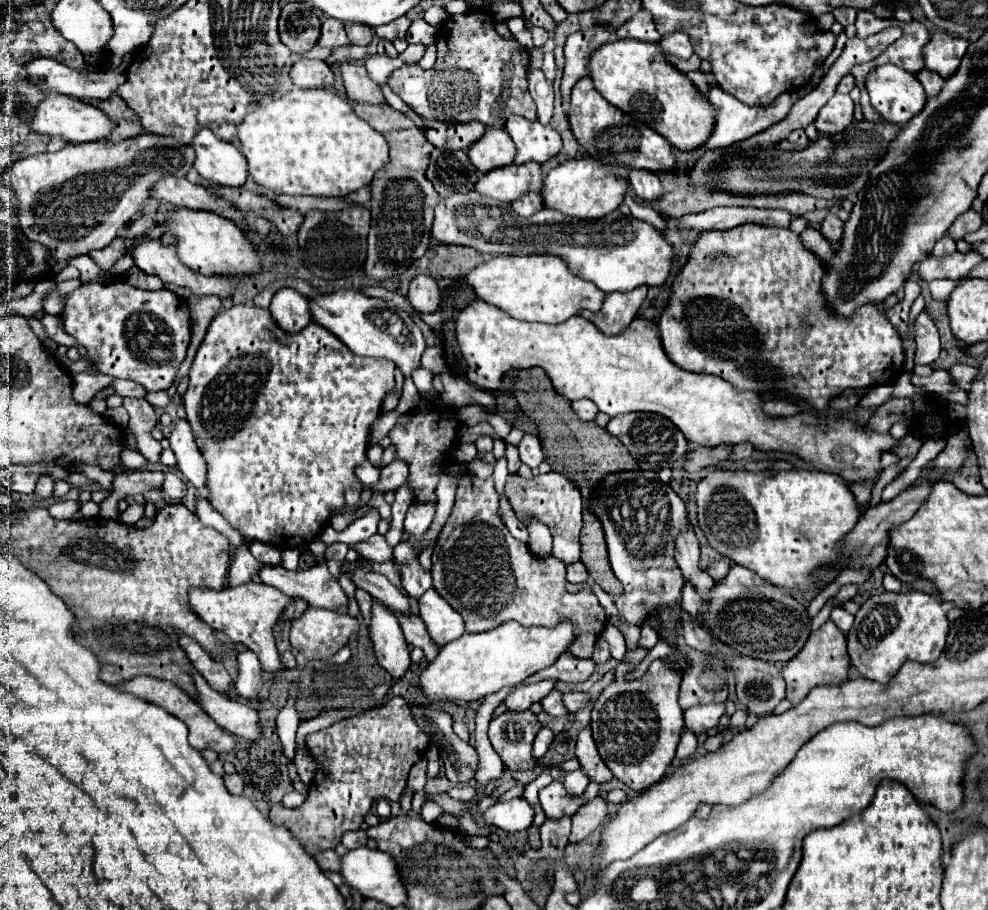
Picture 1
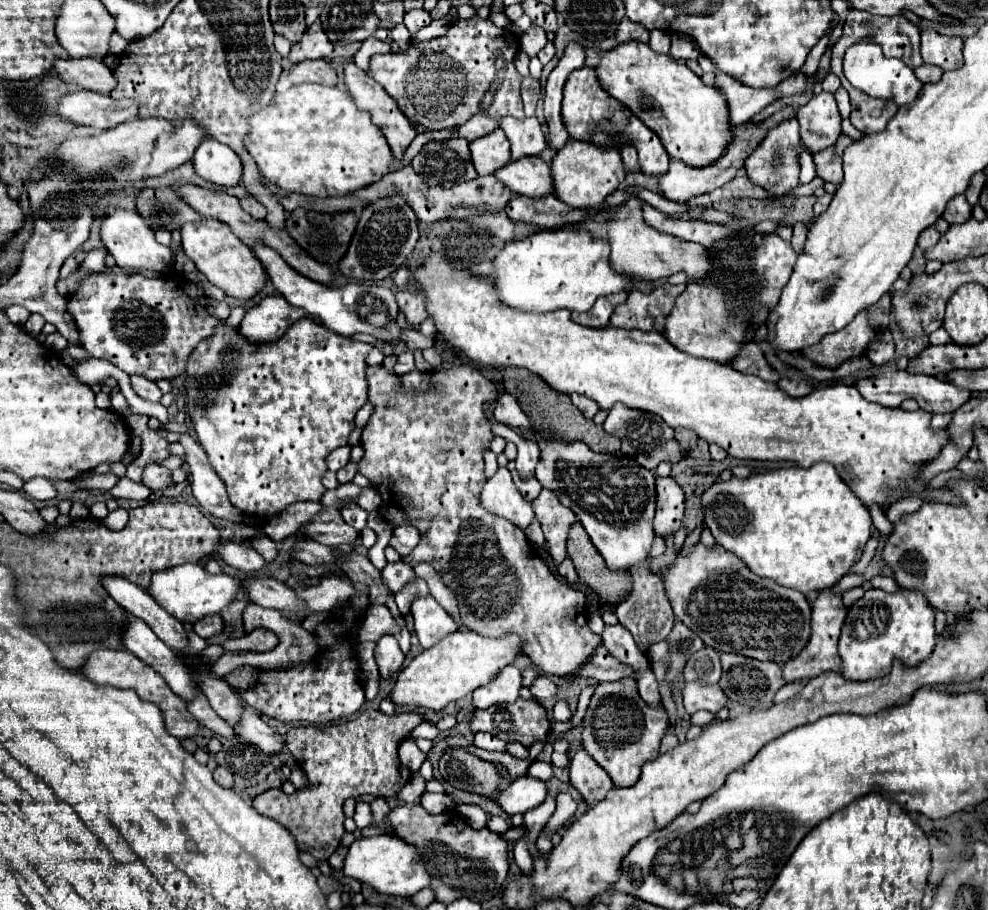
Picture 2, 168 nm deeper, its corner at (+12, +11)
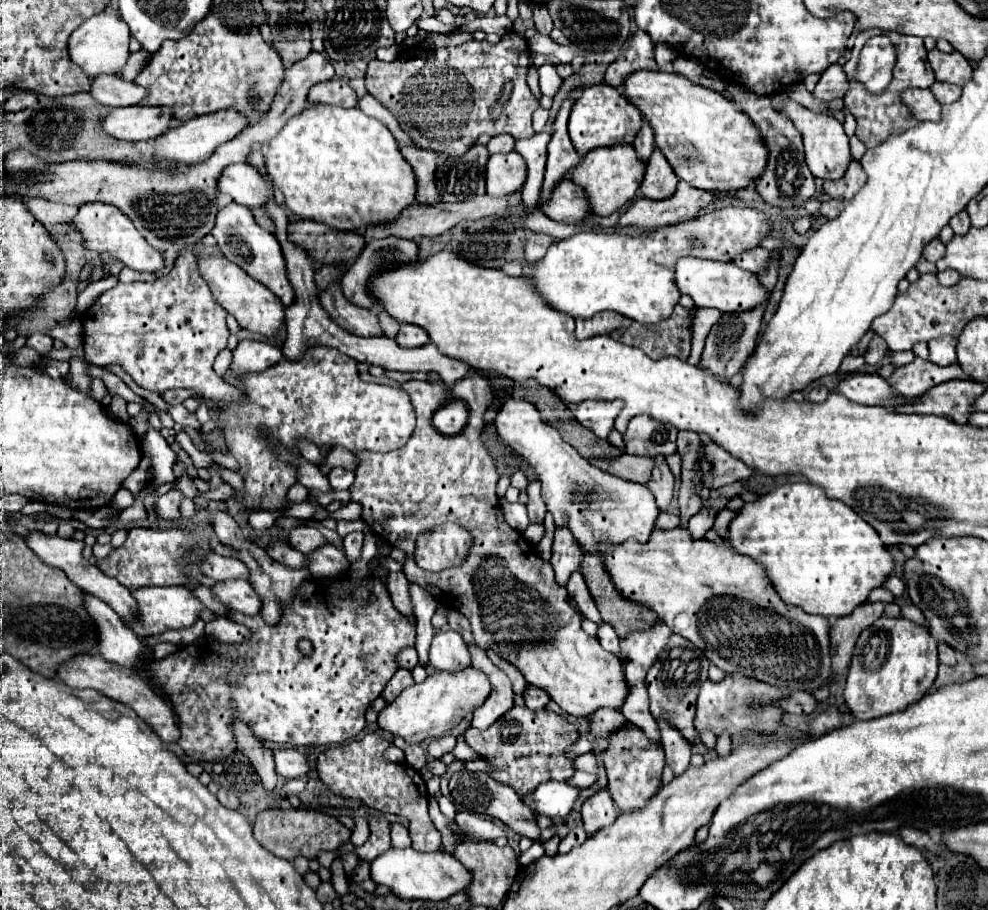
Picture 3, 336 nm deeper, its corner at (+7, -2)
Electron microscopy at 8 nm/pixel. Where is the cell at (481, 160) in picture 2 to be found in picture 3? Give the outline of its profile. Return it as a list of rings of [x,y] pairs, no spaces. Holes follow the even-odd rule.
[[[495,153],[487,163],[487,195],[503,197],[521,191],[527,165],[519,153]]]

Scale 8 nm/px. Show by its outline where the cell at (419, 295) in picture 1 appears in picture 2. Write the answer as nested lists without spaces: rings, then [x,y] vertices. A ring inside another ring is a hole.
[[[400,290],[396,294],[396,302],[398,302],[398,308],[406,314],[408,322],[418,326],[422,324],[426,318],[428,318],[428,312],[426,312],[426,296],[422,296],[420,290]]]

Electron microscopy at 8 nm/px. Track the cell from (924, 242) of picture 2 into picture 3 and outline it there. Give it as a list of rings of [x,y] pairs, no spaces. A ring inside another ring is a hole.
[[[939,239],[929,241],[929,243],[925,245],[925,249],[923,249],[923,257],[925,257],[927,261],[931,261],[931,263],[939,261],[943,255],[945,255],[945,245],[943,245]]]

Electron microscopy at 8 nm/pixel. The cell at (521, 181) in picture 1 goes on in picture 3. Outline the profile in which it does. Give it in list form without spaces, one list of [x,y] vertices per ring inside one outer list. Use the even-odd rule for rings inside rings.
[[[569,179],[561,181],[557,185],[557,191],[553,189],[553,197],[541,203],[541,209],[553,221],[563,221],[563,223],[581,223],[591,215],[585,191]]]

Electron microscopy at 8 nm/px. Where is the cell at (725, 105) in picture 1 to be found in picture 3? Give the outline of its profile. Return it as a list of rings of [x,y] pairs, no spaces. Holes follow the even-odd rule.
[[[837,63],[837,65],[831,65],[821,75],[821,79],[819,79],[813,95],[817,99],[831,101],[831,99],[843,99],[847,91],[849,91],[849,79],[847,79],[847,75],[843,71],[843,65]]]

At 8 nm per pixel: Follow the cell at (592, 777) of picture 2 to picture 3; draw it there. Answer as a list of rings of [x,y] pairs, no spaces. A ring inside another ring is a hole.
[[[599,791],[591,799],[583,803],[583,825],[587,831],[587,837],[595,835],[599,829],[611,825],[617,819],[617,809],[615,803],[609,795],[609,791]]]

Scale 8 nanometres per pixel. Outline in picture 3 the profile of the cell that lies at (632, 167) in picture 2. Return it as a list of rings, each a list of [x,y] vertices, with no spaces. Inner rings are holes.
[[[643,119],[643,125],[641,125],[641,131],[637,133],[637,137],[635,137],[635,141],[633,141],[633,147],[635,147],[635,151],[637,151],[637,155],[641,157],[641,159],[649,159],[651,157],[651,153],[653,153],[653,149],[655,149],[655,139],[653,139],[653,129],[651,129],[651,125],[647,123],[647,119]]]

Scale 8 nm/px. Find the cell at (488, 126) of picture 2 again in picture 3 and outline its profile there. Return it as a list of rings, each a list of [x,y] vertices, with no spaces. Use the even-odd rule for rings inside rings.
[[[495,135],[489,145],[489,153],[511,153],[515,149],[515,139],[509,135]]]

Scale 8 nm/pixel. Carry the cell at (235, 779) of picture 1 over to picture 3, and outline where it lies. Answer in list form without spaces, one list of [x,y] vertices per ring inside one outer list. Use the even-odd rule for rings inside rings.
[[[219,789],[217,799],[219,799],[219,803],[225,805],[227,809],[237,809],[237,807],[239,807],[239,799],[237,799],[237,795],[231,793],[229,789]]]

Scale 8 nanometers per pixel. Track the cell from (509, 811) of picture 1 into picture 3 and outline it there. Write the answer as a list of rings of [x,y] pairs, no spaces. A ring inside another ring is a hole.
[[[545,781],[533,793],[535,811],[541,815],[547,815],[551,819],[567,817],[575,805],[579,793],[581,793],[579,787],[573,787],[565,781]]]

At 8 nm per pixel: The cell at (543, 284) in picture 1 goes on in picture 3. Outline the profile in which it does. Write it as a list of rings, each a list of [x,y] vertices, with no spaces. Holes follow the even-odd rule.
[[[723,207],[715,211],[701,213],[689,221],[669,225],[669,227],[659,227],[653,233],[629,237],[621,233],[591,233],[583,231],[577,233],[569,239],[563,239],[559,243],[553,243],[547,251],[547,255],[535,263],[535,289],[549,301],[549,305],[561,313],[569,313],[571,317],[593,317],[595,313],[601,311],[615,311],[621,313],[633,321],[651,325],[667,319],[675,305],[679,303],[681,291],[675,283],[673,271],[675,263],[681,257],[697,257],[697,259],[709,259],[709,261],[721,261],[729,263],[733,257],[741,255],[743,251],[755,249],[761,245],[761,239],[767,237],[771,231],[769,217],[763,211],[751,209],[751,207]]]

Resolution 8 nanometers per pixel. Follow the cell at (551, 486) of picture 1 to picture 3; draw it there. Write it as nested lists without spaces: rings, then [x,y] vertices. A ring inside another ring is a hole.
[[[555,529],[551,565],[555,571],[557,585],[567,585],[569,575],[579,569],[581,559],[583,559],[583,553],[581,553],[575,537],[571,537],[569,529]]]

